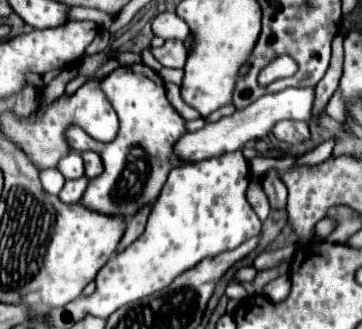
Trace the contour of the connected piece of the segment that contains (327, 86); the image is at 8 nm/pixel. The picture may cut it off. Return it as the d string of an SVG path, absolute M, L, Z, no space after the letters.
M339 33L335 35L333 39L333 53L331 53L331 65L325 73L325 77L317 83L315 87L315 109L313 109L313 117L317 117L327 101L331 99L331 95L335 93L335 89L339 87L339 79L341 79L341 73L343 73L343 61L344 61L344 50L343 50L344 36Z

